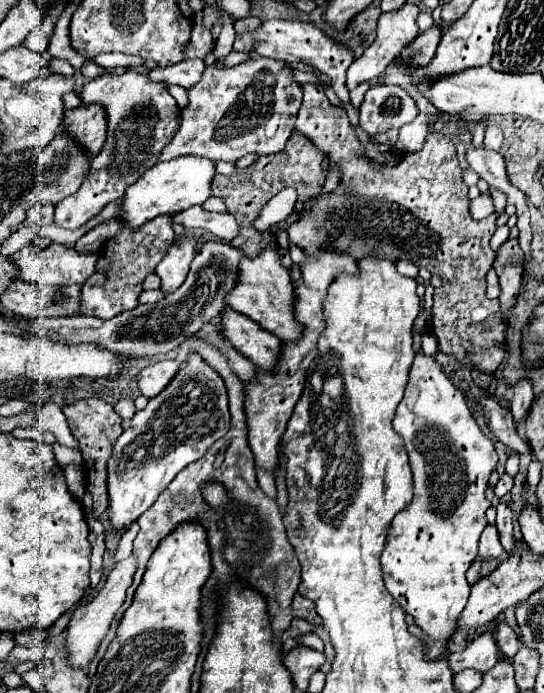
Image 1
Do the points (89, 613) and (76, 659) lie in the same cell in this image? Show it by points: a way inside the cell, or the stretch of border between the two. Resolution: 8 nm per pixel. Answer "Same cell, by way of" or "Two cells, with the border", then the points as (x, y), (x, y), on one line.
Same cell, by way of (84, 637)

